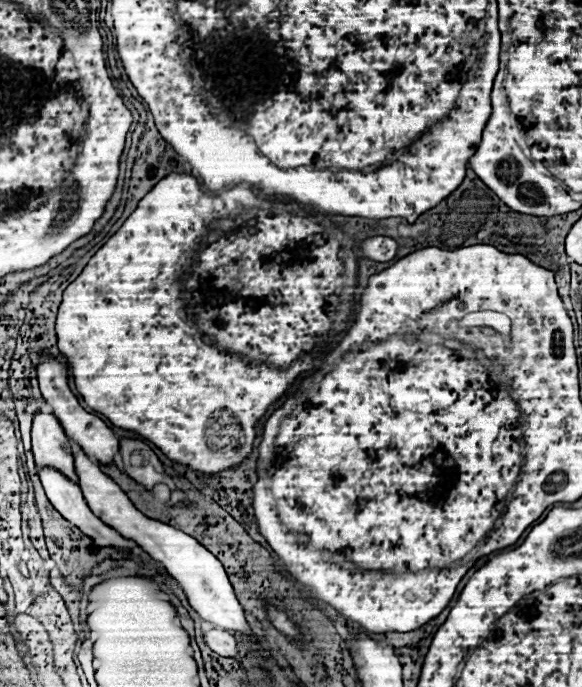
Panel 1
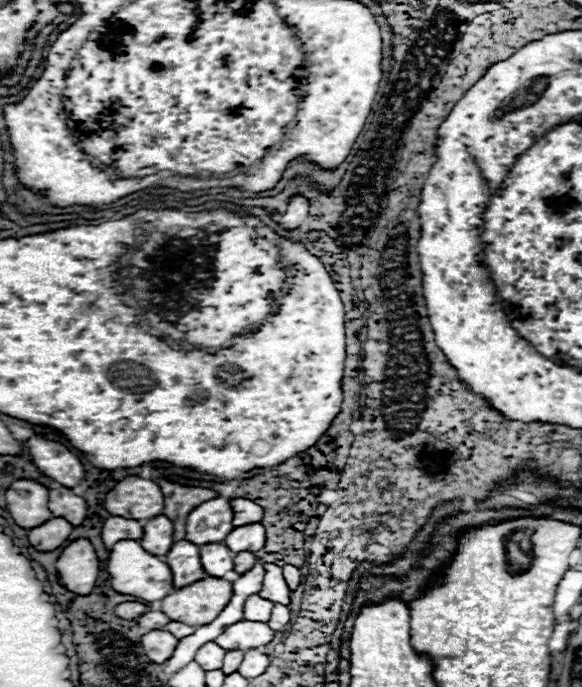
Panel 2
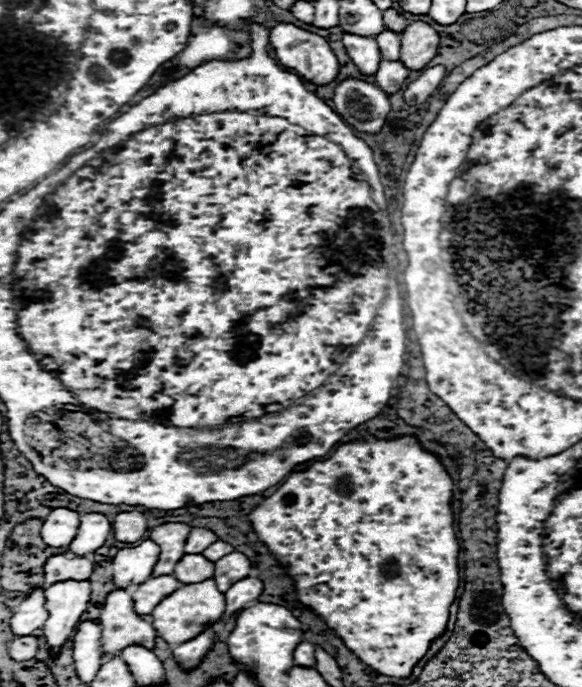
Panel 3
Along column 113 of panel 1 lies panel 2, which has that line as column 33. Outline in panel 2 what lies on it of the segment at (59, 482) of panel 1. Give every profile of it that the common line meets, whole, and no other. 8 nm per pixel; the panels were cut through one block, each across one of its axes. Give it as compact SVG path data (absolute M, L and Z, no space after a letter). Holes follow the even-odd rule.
M50 518L42 526L28 530L28 542L40 550L54 550L70 536L72 528L64 518Z

